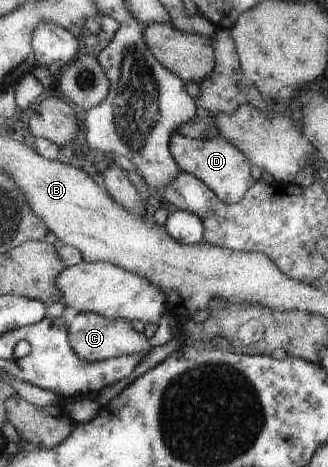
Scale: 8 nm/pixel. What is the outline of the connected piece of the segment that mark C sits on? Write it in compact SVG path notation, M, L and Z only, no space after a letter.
M78 313L75 316L68 328L68 341L75 354L78 354L83 361L89 362L132 355L133 353L145 353L153 349L151 342L143 336L143 332L137 332L131 326L131 321L109 320L95 313Z

